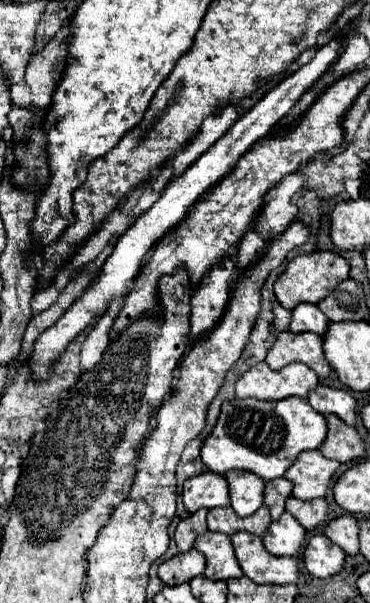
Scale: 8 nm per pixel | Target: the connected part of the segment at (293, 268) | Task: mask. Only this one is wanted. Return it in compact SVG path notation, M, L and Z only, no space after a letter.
M315 251L311 255L297 255L287 263L283 275L275 281L275 297L285 309L293 309L299 303L319 303L329 297L335 287L349 277L349 263L333 251Z

